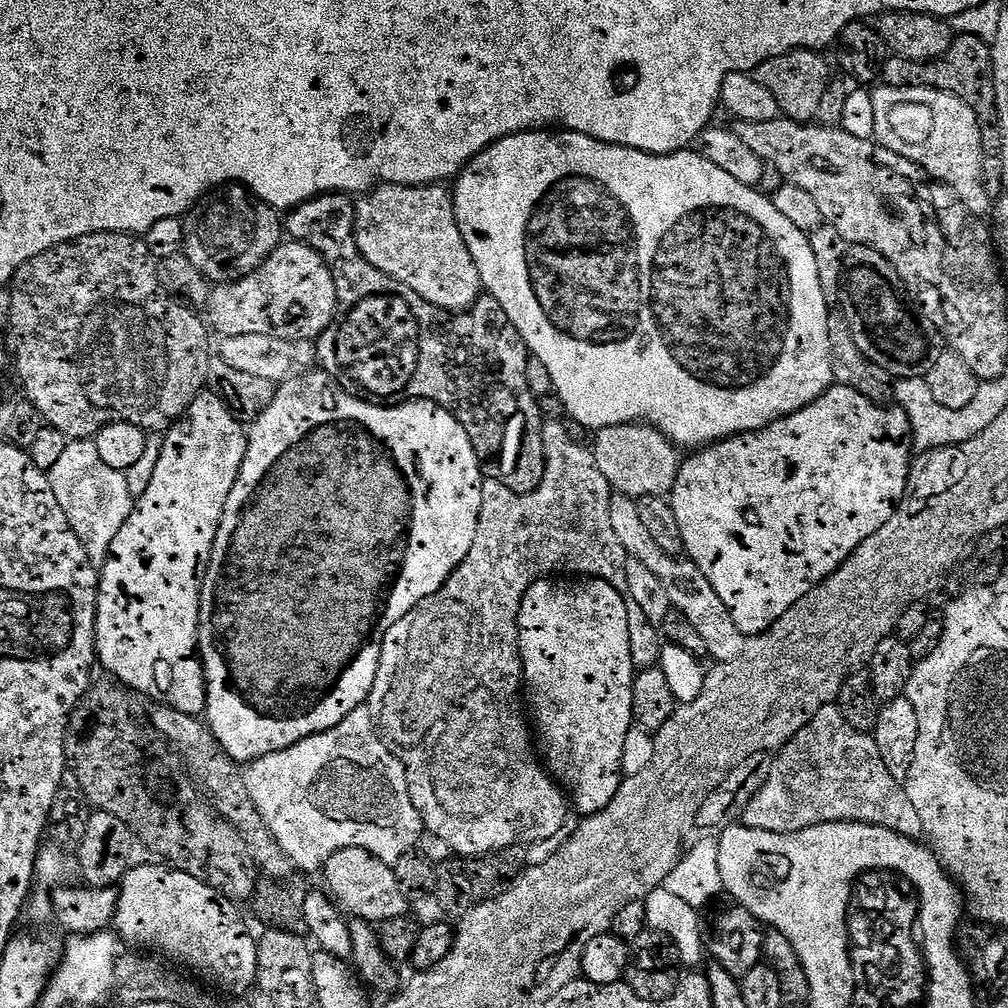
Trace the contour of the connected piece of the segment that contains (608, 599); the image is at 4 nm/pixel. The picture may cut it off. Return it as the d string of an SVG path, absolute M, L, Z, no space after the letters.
M541 578L535 580L524 591L524 597L520 599L520 612L516 615L516 627L518 629L518 664L522 669L522 680L532 680L532 696L536 696L535 712L540 712L540 721L534 724L534 728L535 731L540 732L540 752L544 755L543 767L553 781L566 793L575 815L576 812L578 814L577 817L583 818L598 814L606 806L610 806L610 802L618 794L622 779L620 762L623 758L623 743L626 741L627 732L634 727L631 706L634 665L630 652L629 623L626 618L623 591L611 580L595 578Z

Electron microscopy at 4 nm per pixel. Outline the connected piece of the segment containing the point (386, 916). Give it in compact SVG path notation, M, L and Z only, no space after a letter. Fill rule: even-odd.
M361 848L338 850L328 856L328 860L322 869L323 876L325 884L323 887L326 889L327 895L344 912L345 910L348 911L352 918L377 922L393 920L398 916L398 910L396 910L398 885L394 880L394 874L391 872L389 865L385 861L379 860L374 854L370 854ZM372 888L376 892L385 888L388 893L381 900L376 900L372 904Z

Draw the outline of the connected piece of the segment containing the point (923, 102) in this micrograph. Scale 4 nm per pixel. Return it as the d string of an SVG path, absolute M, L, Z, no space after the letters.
M879 86L880 88L871 89L871 97L874 108L874 140L884 148L889 148L894 154L898 154L902 158L906 158L910 162L914 162L925 173L928 172L936 180L941 180L958 199L964 203L964 208L968 212L973 212L974 215L980 216L984 211L987 213L990 208L990 194L984 185L984 161L986 153L984 153L984 144L980 141L980 120L976 117L976 112L964 100L959 100L959 95L951 92L941 92L938 88L925 88L923 86Z

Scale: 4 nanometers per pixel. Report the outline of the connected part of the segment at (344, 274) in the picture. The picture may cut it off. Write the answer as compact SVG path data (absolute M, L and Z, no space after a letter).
M323 192L320 196L310 198L306 202L299 204L298 207L291 209L283 217L282 228L287 235L288 232L292 235L289 237L295 243L310 246L324 259L325 266L328 267L330 274L334 278L336 303L341 309L352 307L352 309L355 309L361 302L369 298L380 298L383 292L388 292L391 288L394 288L392 279L386 274L382 274L382 270L370 266L370 262L366 262L366 258L358 250L356 245L356 205L351 195L342 192Z

